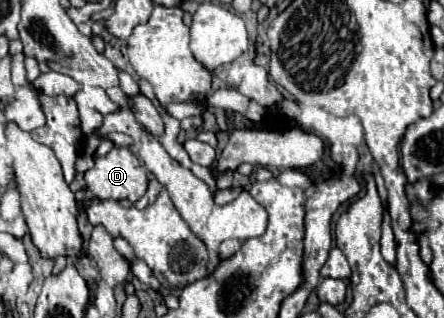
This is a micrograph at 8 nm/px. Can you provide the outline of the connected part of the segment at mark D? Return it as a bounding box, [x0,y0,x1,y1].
[85,148,147,200]

